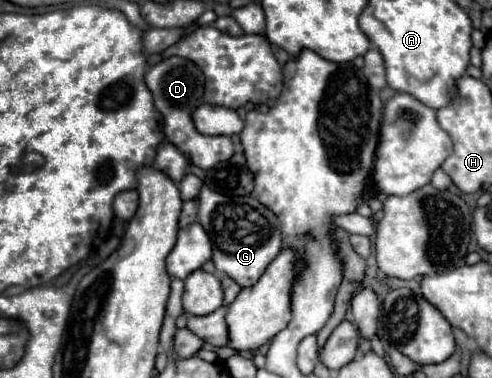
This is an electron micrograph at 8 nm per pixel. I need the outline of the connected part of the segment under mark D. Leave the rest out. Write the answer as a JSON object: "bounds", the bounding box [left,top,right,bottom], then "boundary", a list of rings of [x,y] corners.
{"bounds":[145,57,233,169],"boundary":[[[169,57],[161,63],[157,63],[155,67],[151,67],[145,75],[145,83],[147,89],[153,95],[155,101],[155,109],[163,115],[165,119],[165,135],[167,139],[181,149],[181,153],[189,153],[193,165],[201,167],[201,169],[213,169],[217,163],[227,161],[229,157],[233,157],[233,143],[229,137],[207,137],[197,133],[193,121],[191,121],[191,113],[193,107],[201,105],[201,95],[203,95],[203,83],[205,79],[201,77],[201,71],[197,69],[197,65],[193,65],[191,61],[183,59],[183,57]]]}

